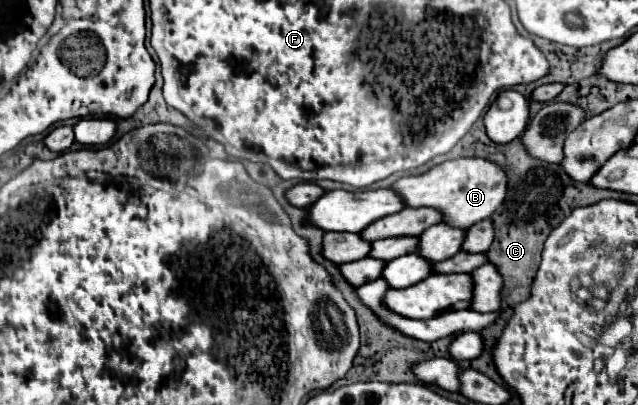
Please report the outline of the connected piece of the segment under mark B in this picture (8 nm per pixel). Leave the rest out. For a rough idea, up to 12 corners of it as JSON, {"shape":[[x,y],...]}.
{"shape":[[456,158],[392,184],[406,206],[432,206],[458,228],[490,218],[508,174]]}

